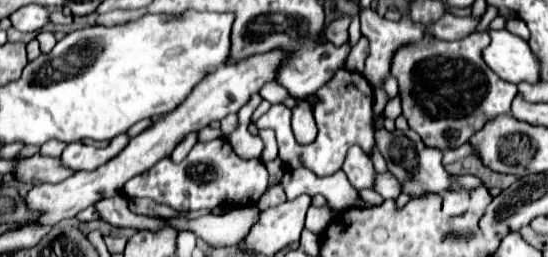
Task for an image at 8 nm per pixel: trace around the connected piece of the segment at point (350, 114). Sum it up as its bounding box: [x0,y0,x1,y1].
[256,70,374,176]

